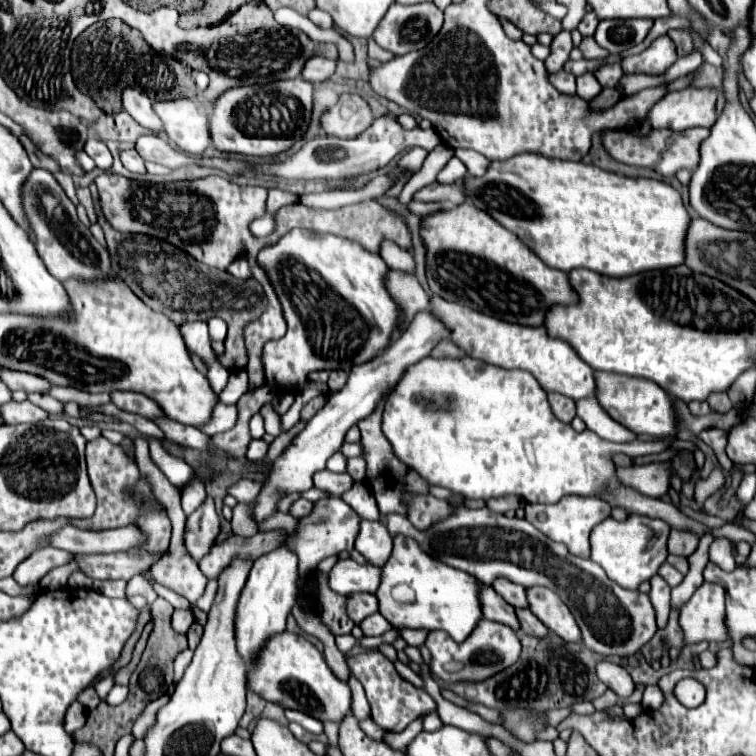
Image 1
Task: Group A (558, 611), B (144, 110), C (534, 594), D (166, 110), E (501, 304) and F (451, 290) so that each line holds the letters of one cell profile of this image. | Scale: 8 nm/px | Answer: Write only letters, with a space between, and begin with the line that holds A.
A C
B
D
E F

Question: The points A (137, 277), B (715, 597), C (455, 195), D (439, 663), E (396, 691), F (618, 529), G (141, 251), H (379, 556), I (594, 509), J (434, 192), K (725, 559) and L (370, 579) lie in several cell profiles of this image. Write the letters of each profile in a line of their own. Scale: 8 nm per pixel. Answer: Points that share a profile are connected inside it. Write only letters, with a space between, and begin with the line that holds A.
A G
B
C J
D
E
F
H
I
K
L

